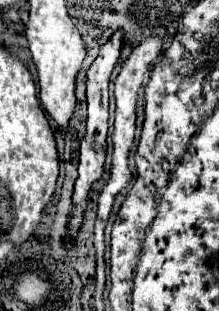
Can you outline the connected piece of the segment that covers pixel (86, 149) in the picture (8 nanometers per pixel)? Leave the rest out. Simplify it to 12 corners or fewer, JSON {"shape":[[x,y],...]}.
{"shape":[[118,31],[88,69],[88,119],[80,147],[74,211],[82,223],[92,183],[104,173],[108,81],[122,51]]}

